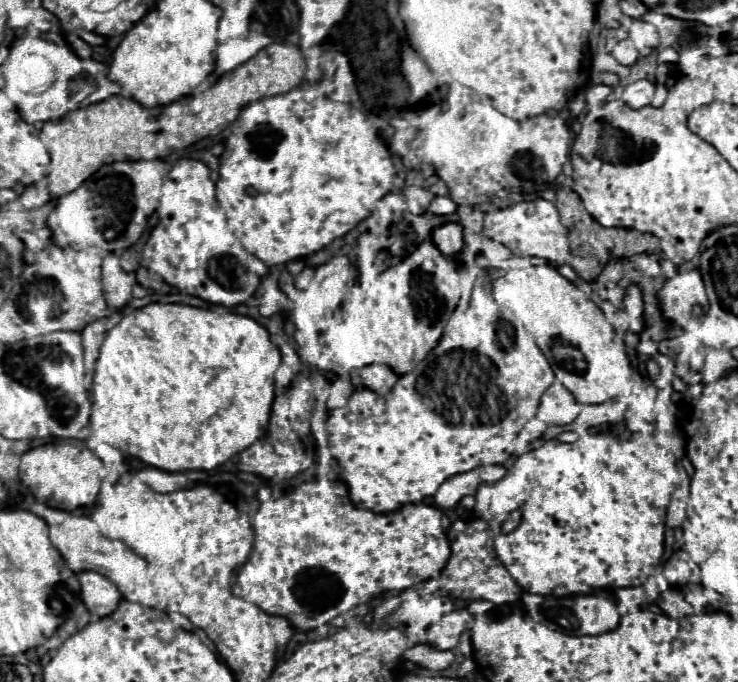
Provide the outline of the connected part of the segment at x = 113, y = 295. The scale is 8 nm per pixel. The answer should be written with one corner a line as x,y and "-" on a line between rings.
107,254
103,260
103,296
111,310
123,312
133,298
135,278
119,266
115,254

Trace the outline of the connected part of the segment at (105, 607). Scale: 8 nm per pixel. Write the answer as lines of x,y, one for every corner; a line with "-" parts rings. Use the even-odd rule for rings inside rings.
79,572
77,578
80,584
79,599
89,608
89,612
105,618
117,608
121,594
111,580
97,572

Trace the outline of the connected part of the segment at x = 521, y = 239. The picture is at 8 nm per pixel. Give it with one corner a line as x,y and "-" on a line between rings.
537,198
531,202
517,202
509,204
507,208
491,208
485,214
485,228
483,228
483,238
494,240
507,246
512,254
517,258
510,258
505,264
511,264
518,270
518,258
539,257
549,260
551,266
561,266
567,262
567,256
571,252
569,242
565,240
567,228
563,226
557,206
551,200

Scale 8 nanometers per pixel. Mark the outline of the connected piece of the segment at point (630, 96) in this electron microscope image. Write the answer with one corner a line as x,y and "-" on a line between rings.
635,80
635,82
629,82
625,86
625,90
621,94
621,100
629,108
637,110
637,108
643,108
643,106
649,104
649,100
653,96
653,90
655,90
655,86
651,82
647,82
647,80

